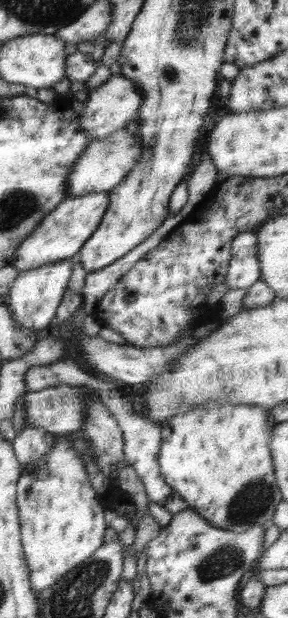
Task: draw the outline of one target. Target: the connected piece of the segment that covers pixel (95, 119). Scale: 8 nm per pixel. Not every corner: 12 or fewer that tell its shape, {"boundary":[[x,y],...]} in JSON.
{"boundary":[[121,73],[89,91],[79,128],[103,139],[136,119],[145,92]]}

